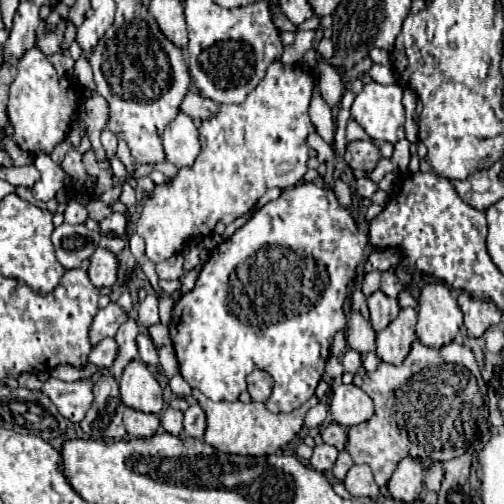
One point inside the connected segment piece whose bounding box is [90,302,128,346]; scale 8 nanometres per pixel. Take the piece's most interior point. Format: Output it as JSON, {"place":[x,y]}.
{"place":[108,320]}

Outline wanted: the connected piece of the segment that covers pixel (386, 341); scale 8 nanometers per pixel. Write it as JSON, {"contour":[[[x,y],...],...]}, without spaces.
{"contour":[[[402,308],[398,318],[392,320],[382,332],[376,334],[376,356],[388,364],[402,364],[416,340],[416,310]]]}

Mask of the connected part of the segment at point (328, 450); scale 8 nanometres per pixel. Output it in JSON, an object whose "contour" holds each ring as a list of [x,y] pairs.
{"contour":[[[320,444],[320,446],[314,446],[314,456],[310,458],[310,464],[318,472],[328,472],[334,466],[336,458],[338,458],[338,450],[334,446]]]}

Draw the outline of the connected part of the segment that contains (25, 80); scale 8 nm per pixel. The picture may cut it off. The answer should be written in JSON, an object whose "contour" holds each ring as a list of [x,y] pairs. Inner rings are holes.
{"contour":[[[28,50],[18,62],[8,98],[8,118],[14,126],[14,142],[28,154],[52,154],[66,138],[68,128],[78,114],[82,90],[78,90],[74,80],[60,76],[40,50]]]}

